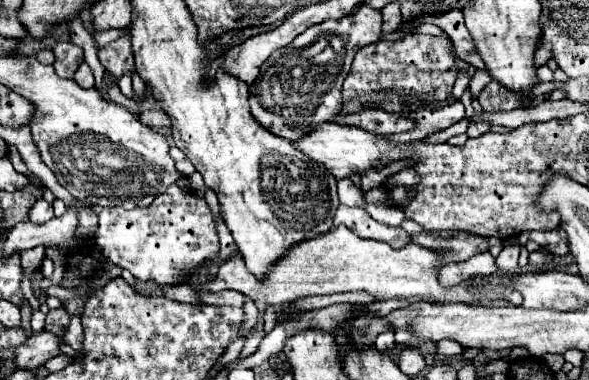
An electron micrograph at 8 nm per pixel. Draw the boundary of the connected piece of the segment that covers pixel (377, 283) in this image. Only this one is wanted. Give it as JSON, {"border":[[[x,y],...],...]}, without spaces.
{"border":[[[337,227],[337,229],[331,229],[329,233],[325,233],[321,237],[313,237],[305,243],[295,245],[285,255],[285,259],[281,259],[279,263],[275,263],[271,267],[271,271],[267,273],[267,277],[261,283],[255,279],[253,273],[249,273],[241,255],[237,255],[235,259],[221,263],[217,277],[213,281],[209,281],[207,271],[213,263],[217,263],[217,259],[213,259],[205,267],[201,267],[201,271],[197,271],[197,275],[193,275],[193,279],[189,279],[189,285],[205,289],[205,291],[233,289],[233,291],[239,291],[243,295],[249,295],[255,301],[255,305],[259,309],[259,319],[257,319],[257,325],[253,327],[255,331],[247,337],[247,341],[241,349],[241,355],[237,357],[237,361],[239,361],[239,359],[253,355],[253,351],[257,351],[261,339],[265,337],[261,327],[263,327],[263,315],[265,315],[267,307],[283,307],[283,305],[297,301],[301,297],[307,297],[307,295],[367,291],[367,293],[375,295],[377,301],[393,299],[393,297],[419,295],[419,297],[433,297],[439,303],[455,303],[455,301],[469,303],[473,299],[471,291],[477,291],[475,287],[455,285],[451,289],[443,289],[437,283],[437,273],[439,273],[441,267],[435,267],[435,263],[439,259],[441,259],[439,253],[423,249],[415,243],[409,243],[409,247],[395,251],[393,247],[389,247],[385,243],[359,239],[347,227]]]}

